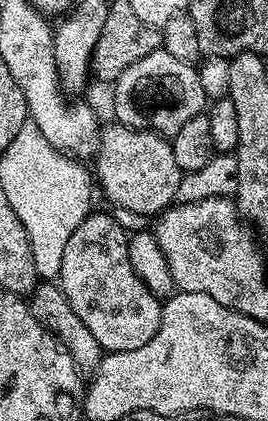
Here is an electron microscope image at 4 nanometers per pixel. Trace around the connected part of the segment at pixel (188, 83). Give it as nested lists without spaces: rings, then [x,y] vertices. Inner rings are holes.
[[[158,49],[147,53],[135,65],[123,69],[121,76],[115,80],[113,91],[113,111],[116,122],[125,127],[133,127],[136,131],[154,131],[156,135],[172,137],[191,121],[191,117],[202,114],[206,110],[207,100],[203,93],[203,85],[199,85],[199,70],[194,64],[179,61],[179,57],[171,57],[163,49]]]

